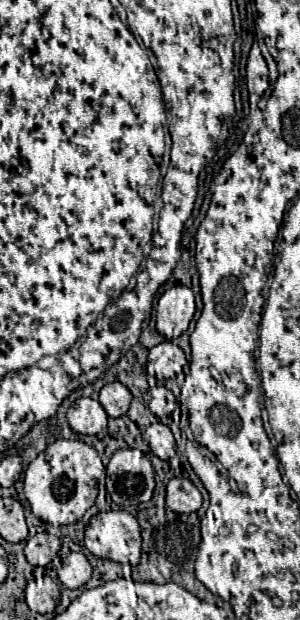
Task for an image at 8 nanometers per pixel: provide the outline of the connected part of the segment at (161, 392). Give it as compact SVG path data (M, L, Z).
M156 385L151 388L146 398L148 398L148 408L159 419L170 415L178 404L173 393L164 385Z

